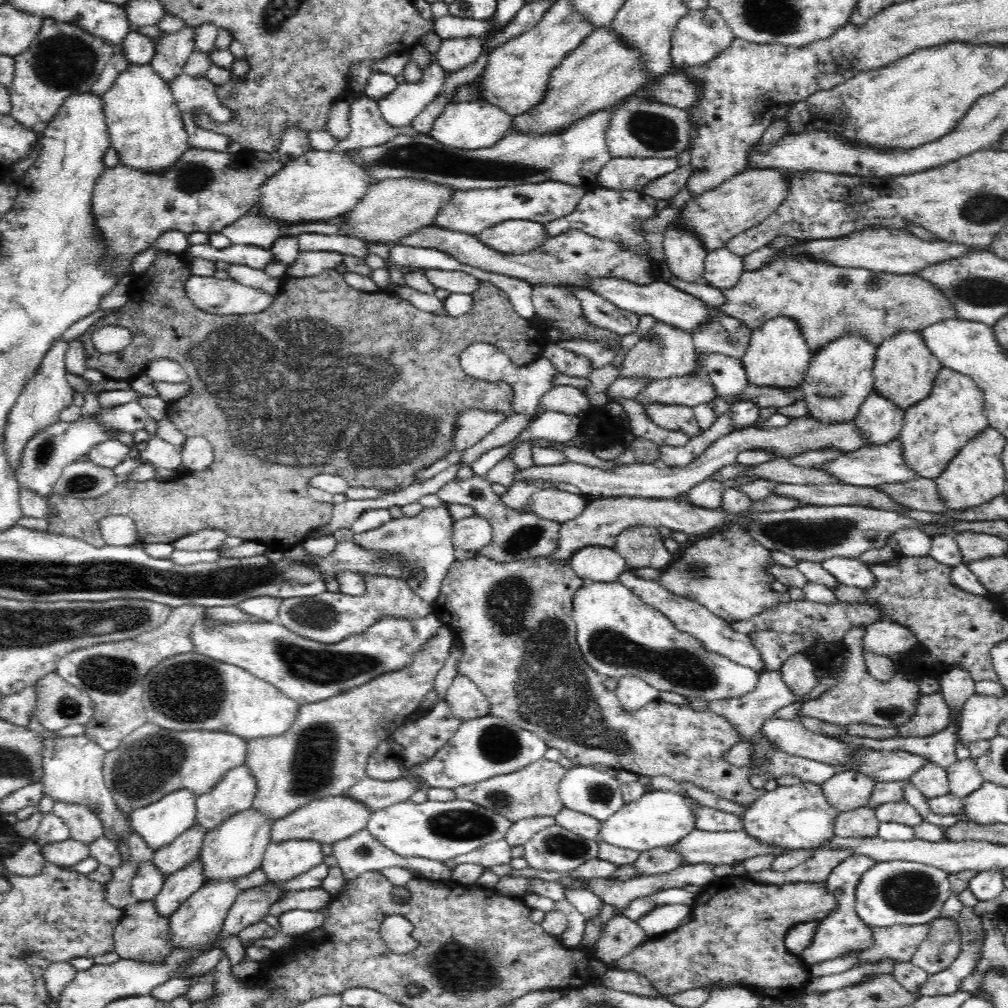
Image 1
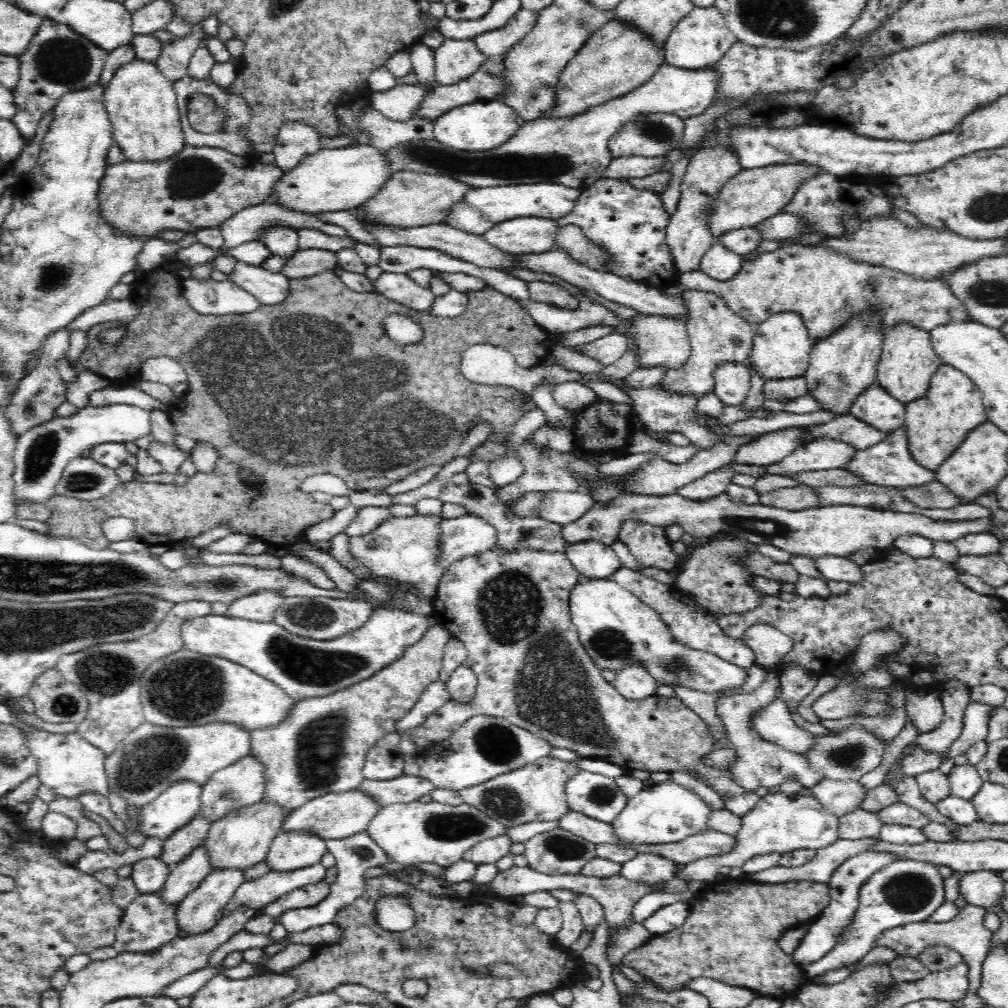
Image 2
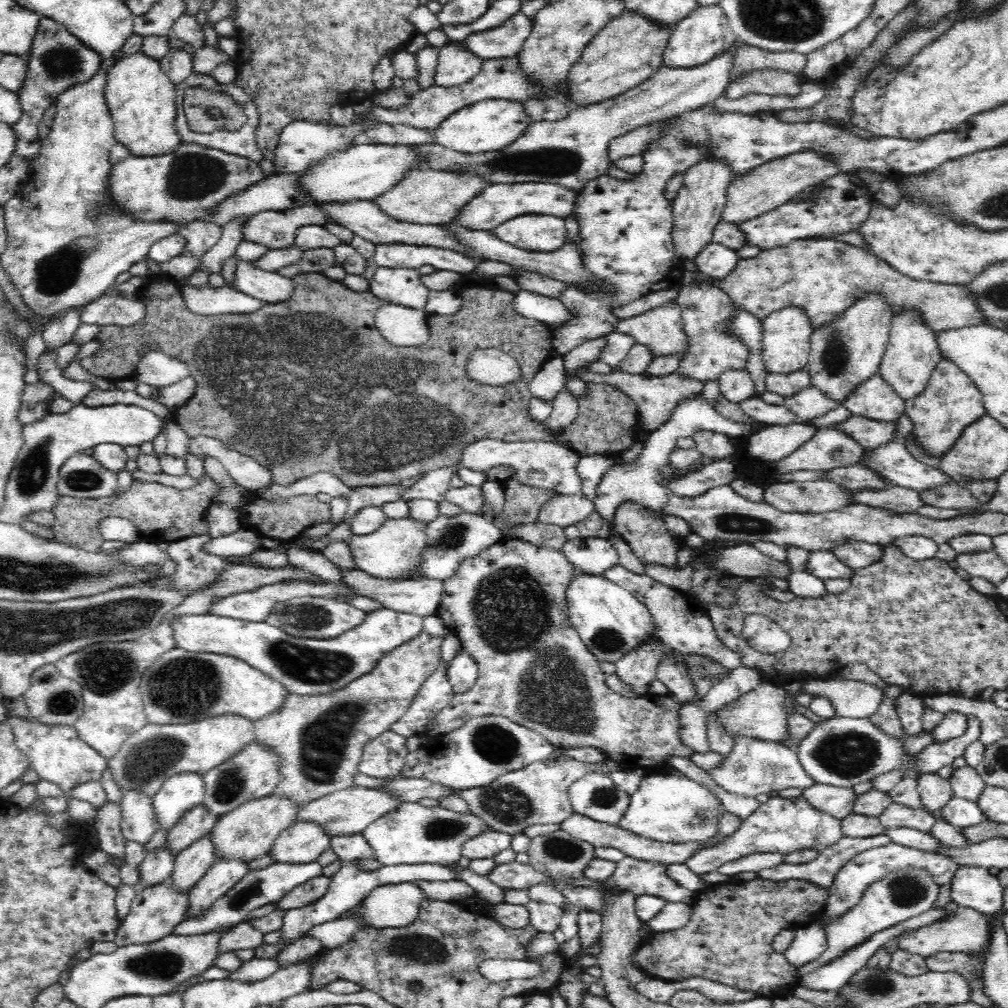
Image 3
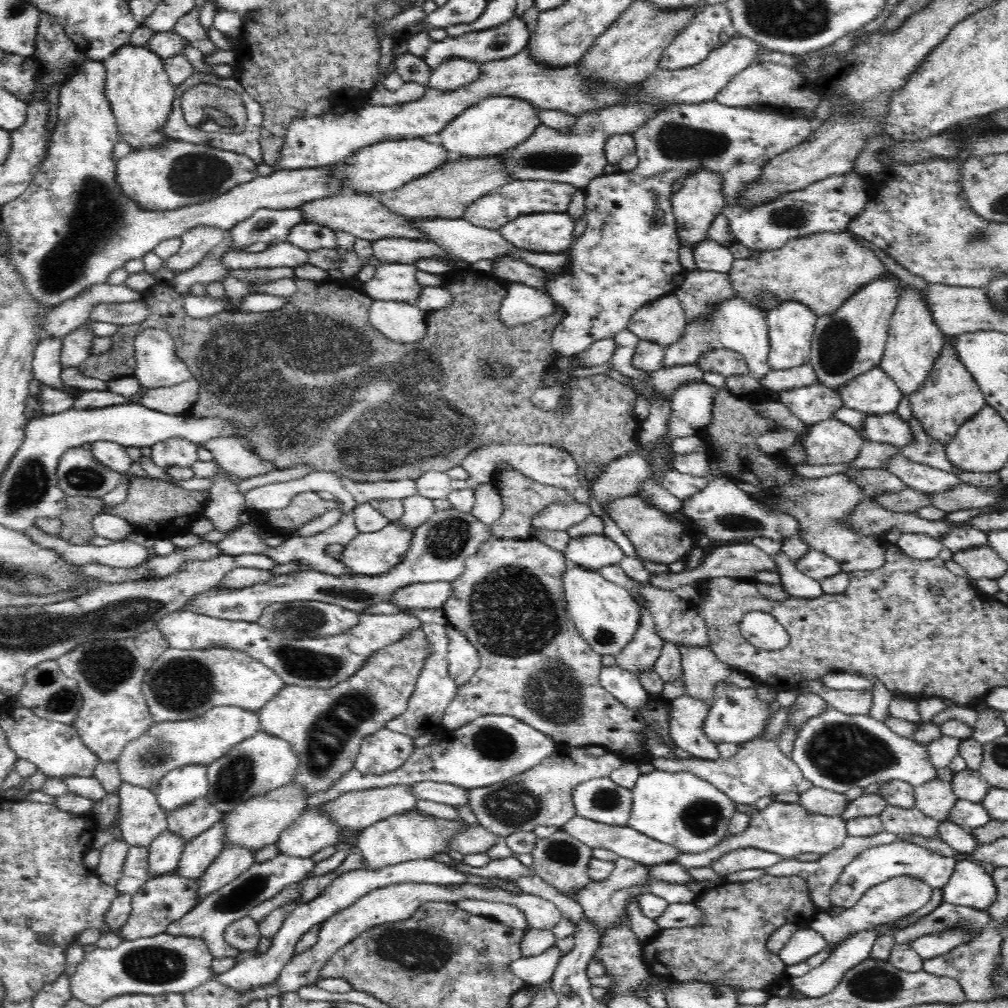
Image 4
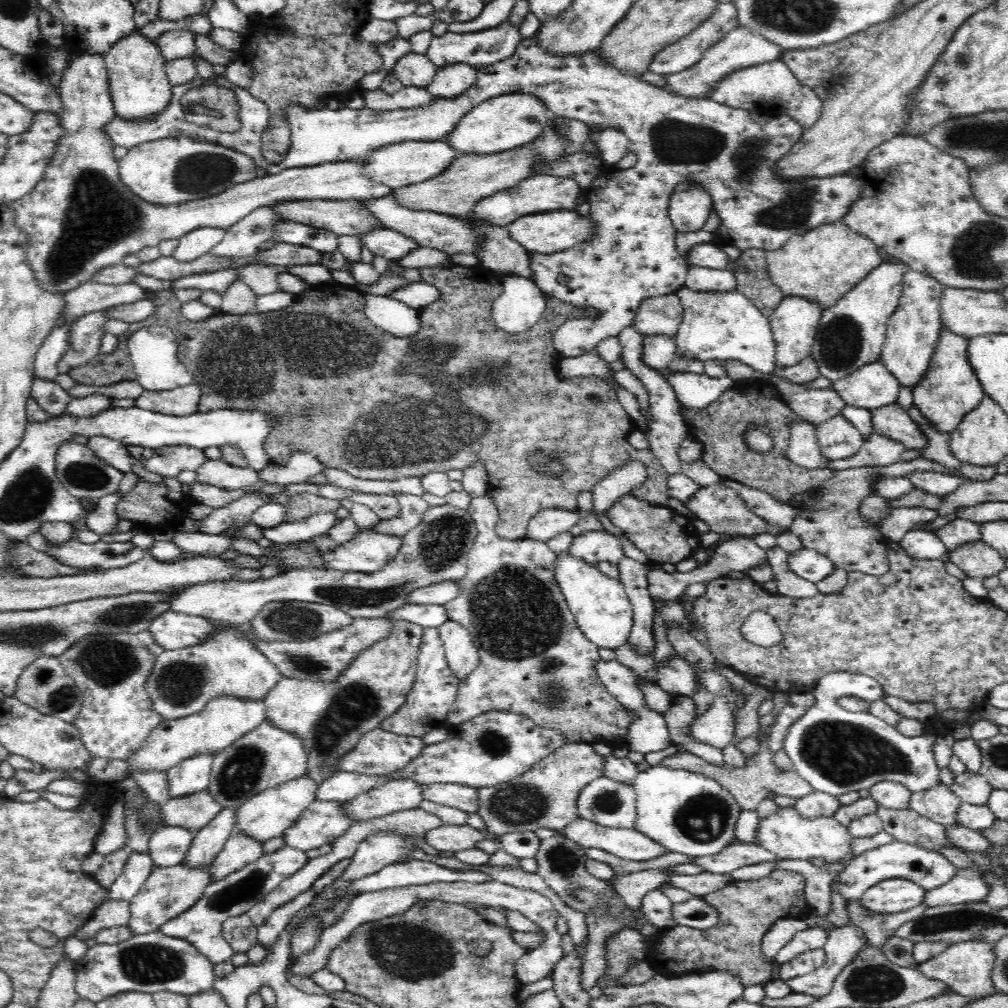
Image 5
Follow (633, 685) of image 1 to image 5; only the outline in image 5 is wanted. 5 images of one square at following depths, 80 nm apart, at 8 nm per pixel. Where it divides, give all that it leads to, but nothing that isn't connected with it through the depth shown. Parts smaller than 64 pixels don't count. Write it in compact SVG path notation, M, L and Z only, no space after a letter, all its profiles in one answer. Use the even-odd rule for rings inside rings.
M624 555L618 562L619 580L625 588L633 608L633 627L628 643L636 647L640 655L653 655L654 601L648 590L647 574L650 565L642 564Z

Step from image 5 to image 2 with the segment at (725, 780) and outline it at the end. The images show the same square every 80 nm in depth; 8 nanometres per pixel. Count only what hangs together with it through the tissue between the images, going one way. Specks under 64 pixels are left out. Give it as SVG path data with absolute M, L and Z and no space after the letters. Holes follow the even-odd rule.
M770 670L766 680L754 692L716 699L716 712L727 729L731 746L736 748L736 760L730 764L729 770L734 777L733 781L737 782L742 787L742 791L746 793L755 793L759 787L764 787L766 790L776 786L780 787L790 778L802 785L804 789L820 784L819 782L824 779L824 775L818 773L808 763L806 757L794 754L780 745L766 742L762 735L758 735L758 732L752 727L750 719L753 714L777 697L777 688L780 688L780 693L782 693L779 673L776 670Z

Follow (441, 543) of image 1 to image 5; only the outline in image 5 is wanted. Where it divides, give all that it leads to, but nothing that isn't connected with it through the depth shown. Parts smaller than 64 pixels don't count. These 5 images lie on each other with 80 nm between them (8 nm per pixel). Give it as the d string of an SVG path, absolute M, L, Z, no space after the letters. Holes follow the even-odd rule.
M357 534L352 540L321 554L327 568L350 572L376 572L397 555L403 536Z

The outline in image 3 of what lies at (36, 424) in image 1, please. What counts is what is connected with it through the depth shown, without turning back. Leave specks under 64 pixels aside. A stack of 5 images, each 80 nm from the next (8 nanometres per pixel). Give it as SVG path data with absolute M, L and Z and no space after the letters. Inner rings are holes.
M72 308L66 314L62 314L60 318L52 320L50 324L46 324L43 328L43 339L46 344L46 349L56 349L59 346L72 341L74 333L83 324L82 314L84 308ZM44 381L27 384L22 394L20 412L18 412L18 421L22 423L22 426L42 420L43 416L50 414L48 404L54 399L54 394L58 394L56 388Z

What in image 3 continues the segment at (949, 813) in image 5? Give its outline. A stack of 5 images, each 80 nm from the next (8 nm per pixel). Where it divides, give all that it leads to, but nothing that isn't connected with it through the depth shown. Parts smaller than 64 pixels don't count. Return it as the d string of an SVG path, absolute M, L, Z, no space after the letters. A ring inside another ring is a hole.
M937 773L923 774L917 780L922 807L930 812L942 812L954 797L951 783Z

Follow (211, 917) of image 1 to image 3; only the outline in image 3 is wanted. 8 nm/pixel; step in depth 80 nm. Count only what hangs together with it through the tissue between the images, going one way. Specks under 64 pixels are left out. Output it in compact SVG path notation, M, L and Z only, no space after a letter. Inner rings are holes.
M217 860L188 894L186 917L199 917L238 881L246 877L249 865L244 860Z

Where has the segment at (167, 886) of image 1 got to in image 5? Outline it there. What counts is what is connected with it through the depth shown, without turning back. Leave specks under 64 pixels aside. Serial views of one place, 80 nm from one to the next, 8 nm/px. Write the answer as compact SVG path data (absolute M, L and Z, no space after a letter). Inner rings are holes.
M223 808L204 828L197 830L184 864L204 868L214 863L229 836L235 831L239 808Z

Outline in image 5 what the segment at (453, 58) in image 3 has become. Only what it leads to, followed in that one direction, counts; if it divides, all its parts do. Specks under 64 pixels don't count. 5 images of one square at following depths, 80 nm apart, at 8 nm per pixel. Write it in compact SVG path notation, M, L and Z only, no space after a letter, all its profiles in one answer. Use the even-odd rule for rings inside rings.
M464 63L450 64L438 68L426 89L434 100L454 100L464 94L476 79L477 67Z

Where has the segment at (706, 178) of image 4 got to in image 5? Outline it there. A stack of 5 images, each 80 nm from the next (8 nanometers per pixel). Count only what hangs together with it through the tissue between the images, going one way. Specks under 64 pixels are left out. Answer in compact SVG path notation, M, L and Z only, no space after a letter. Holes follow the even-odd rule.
M695 182L691 189L674 193L668 207L673 227L680 232L702 230L712 209L708 191Z

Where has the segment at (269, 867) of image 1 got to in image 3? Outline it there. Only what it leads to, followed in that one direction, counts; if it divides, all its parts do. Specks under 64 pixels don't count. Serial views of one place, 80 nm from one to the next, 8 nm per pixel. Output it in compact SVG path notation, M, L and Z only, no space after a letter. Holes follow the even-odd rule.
M294 821L274 842L270 853L275 862L308 864L330 848L333 836L314 821Z

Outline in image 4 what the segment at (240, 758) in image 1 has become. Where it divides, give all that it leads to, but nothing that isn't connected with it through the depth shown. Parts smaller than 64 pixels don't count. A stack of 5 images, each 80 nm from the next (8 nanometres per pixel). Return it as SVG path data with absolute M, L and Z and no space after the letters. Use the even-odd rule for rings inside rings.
M232 705L212 707L189 721L155 723L143 736L124 747L116 762L121 780L152 790L154 783L158 783L168 772L188 764L210 766L214 760L220 760L232 750L232 747L248 740L259 730L259 713Z

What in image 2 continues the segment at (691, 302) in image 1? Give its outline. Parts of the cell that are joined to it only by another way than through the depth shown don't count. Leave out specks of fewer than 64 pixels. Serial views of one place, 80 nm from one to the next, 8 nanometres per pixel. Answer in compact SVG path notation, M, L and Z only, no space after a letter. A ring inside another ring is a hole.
M550 249L544 253L538 254L512 254L514 259L518 259L522 263L522 267L526 267L529 271L548 274L560 280L566 281L575 287L582 287L588 291L592 291L605 299L617 302L620 305L629 307L638 311L638 314L645 316L670 316L671 318L682 318L688 320L688 311L686 304L683 303L682 294L678 298L665 294L667 288L654 288L644 285L636 285L632 281L624 281L620 277L601 270L591 270L580 262L573 260L570 254L566 254L562 249Z

